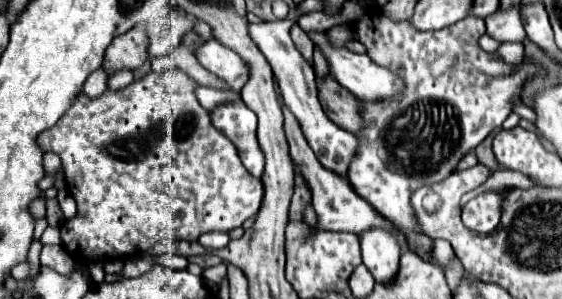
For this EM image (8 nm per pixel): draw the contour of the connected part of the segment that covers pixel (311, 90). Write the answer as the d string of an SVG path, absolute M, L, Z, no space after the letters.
M283 19L283 21L271 21L271 23L249 23L247 29L249 29L253 43L259 47L259 51L269 61L273 75L275 75L275 83L281 91L281 99L283 99L285 107L297 117L297 121L303 129L303 135L305 135L307 143L311 145L311 149L315 151L317 159L327 169L331 169L339 175L345 175L351 165L351 157L355 157L359 151L359 141L355 135L347 133L345 129L331 123L331 119L327 119L327 115L319 103L319 97L317 97L317 83L315 83L313 67L303 59L303 55L297 51L295 43L289 37L289 29L296 22L297 20Z

